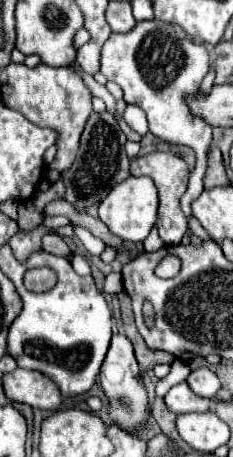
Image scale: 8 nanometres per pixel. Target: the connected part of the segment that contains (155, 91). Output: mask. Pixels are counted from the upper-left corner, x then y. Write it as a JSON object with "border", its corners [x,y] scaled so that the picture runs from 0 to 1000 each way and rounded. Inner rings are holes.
{"border":[[[622,46],[588,50],[571,68],[476,72],[433,107],[433,151],[468,177],[494,177],[528,195],[528,217],[554,230],[588,230],[622,243],[639,287],[734,317],[803,317],[837,330],[845,361],[820,374],[811,409],[777,431],[777,457],[820,475],[820,444],[871,422],[871,387],[888,374],[888,335],[906,326],[906,278],[828,260],[794,225],[811,199],[845,199],[880,160],[897,155],[897,120],[871,94],[768,77],[742,55]]]}

